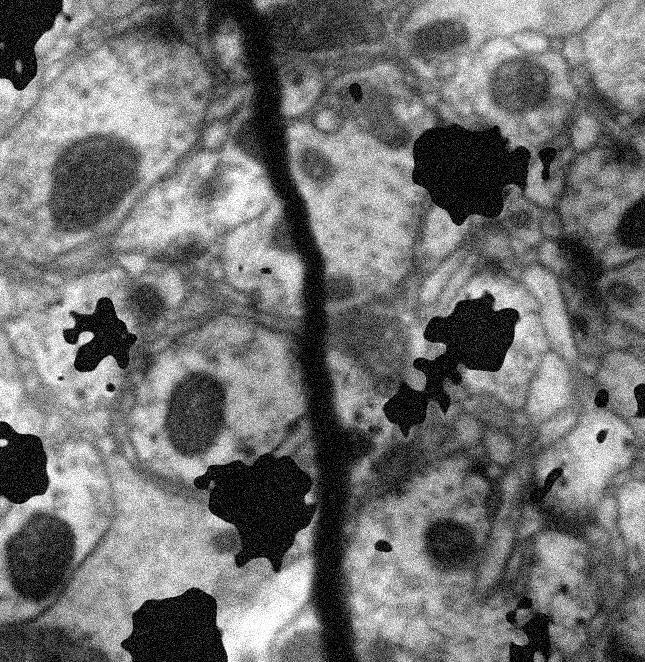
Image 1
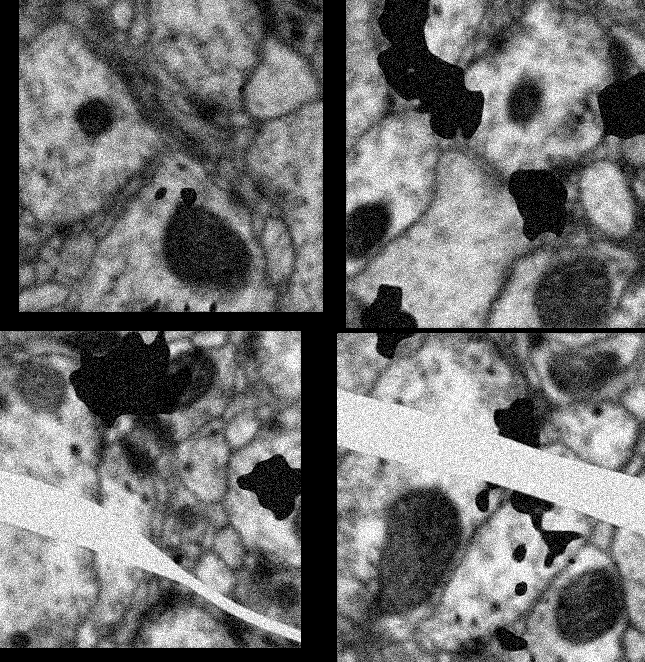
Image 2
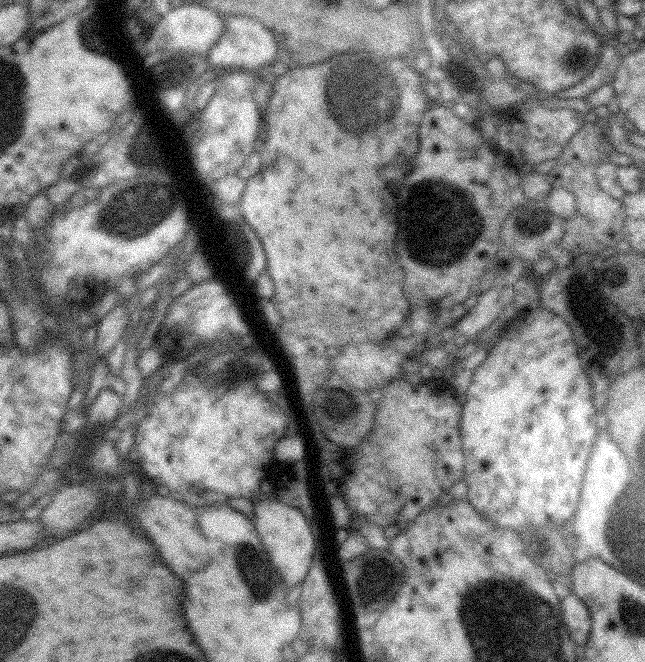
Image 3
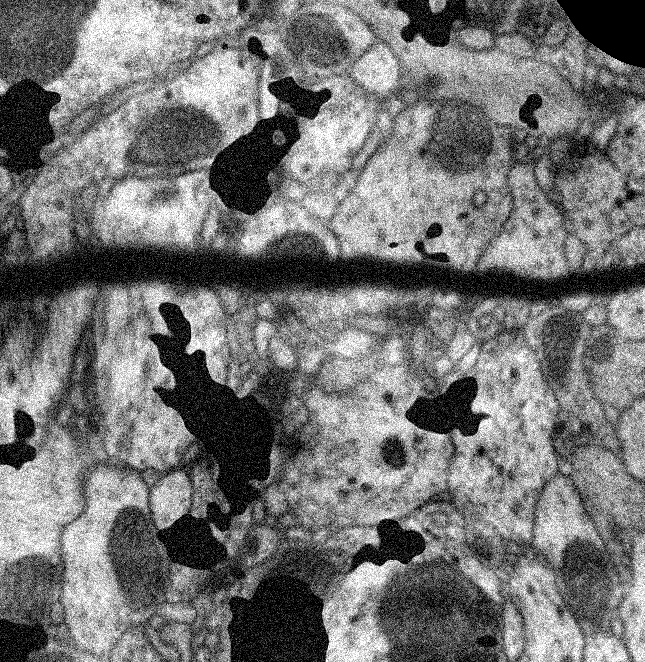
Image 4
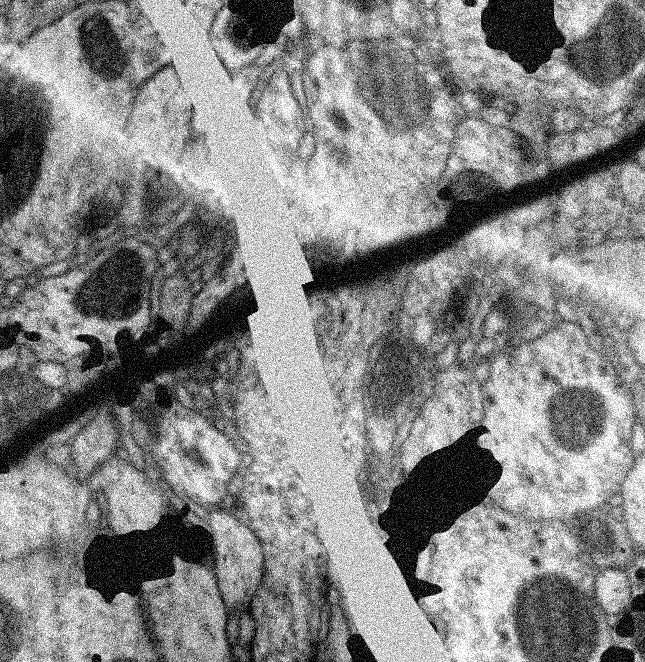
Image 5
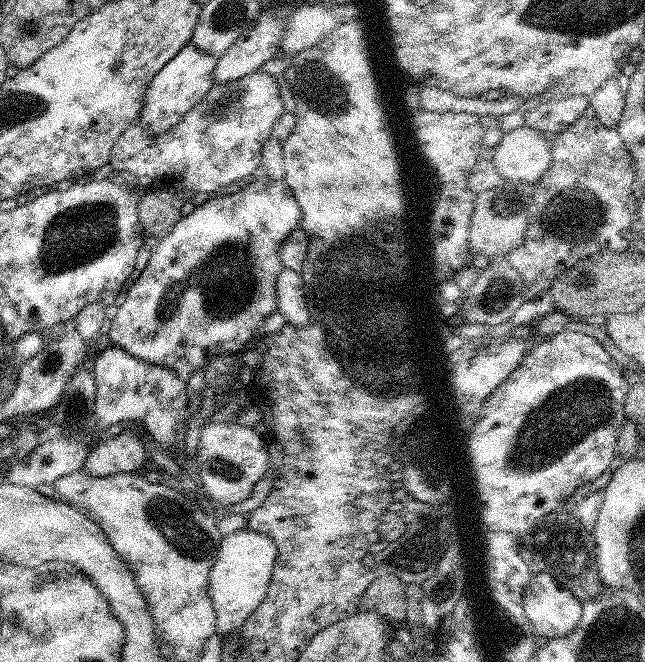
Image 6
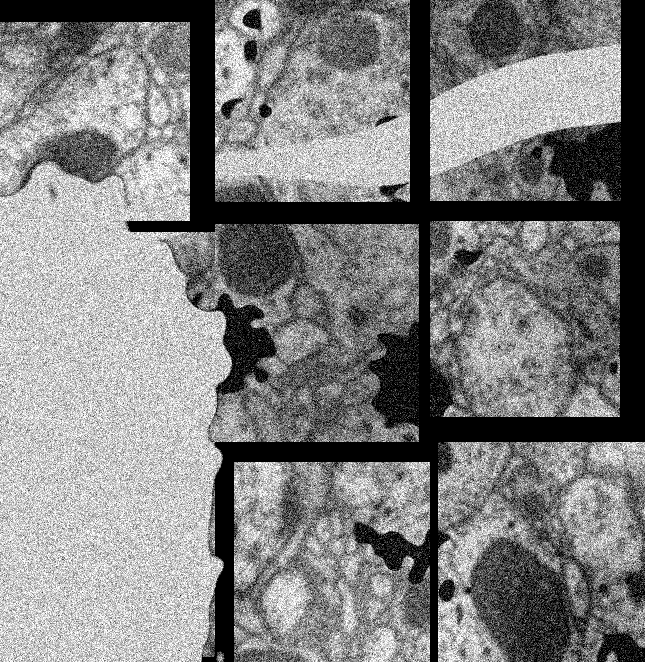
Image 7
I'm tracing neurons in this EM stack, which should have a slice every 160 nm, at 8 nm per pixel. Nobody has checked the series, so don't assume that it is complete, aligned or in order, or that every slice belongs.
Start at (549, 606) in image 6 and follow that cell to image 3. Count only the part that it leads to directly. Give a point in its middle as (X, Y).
(576, 617)

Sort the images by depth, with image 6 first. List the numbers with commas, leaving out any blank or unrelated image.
6, 5, 3, 4, 7, 2, 1

